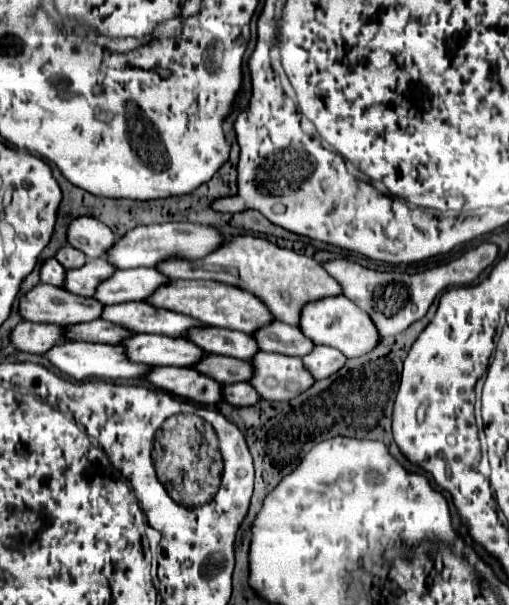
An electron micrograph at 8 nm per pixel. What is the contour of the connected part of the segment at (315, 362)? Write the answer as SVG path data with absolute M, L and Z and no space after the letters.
M316 346L302 360L304 360L304 366L312 372L312 376L316 380L336 374L346 364L346 356L334 348L328 348L328 346Z

